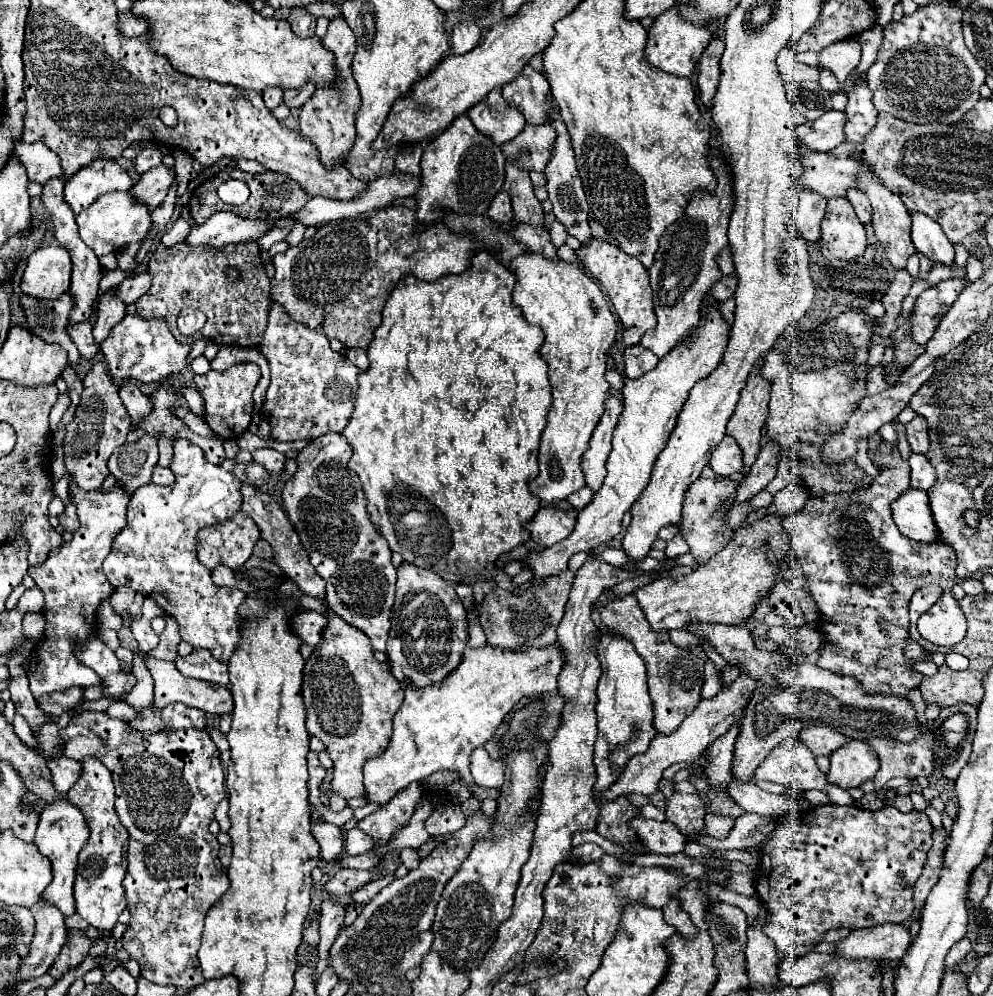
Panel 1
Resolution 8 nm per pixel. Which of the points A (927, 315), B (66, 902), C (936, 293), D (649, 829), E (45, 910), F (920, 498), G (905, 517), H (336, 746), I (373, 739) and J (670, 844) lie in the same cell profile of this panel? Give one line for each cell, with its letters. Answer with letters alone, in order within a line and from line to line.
A C
B
D J
E
F G
H I

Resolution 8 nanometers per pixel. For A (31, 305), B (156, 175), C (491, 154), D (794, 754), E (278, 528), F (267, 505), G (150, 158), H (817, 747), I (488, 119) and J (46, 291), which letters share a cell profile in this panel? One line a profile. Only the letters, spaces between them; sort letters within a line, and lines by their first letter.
A
B
C
D
E F
G
H
I
J

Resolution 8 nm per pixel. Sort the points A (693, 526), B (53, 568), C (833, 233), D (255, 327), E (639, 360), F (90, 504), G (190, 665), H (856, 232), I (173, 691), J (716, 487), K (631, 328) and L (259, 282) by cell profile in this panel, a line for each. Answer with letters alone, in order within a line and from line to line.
A J
B F
C H
D L
E
G
I
K

